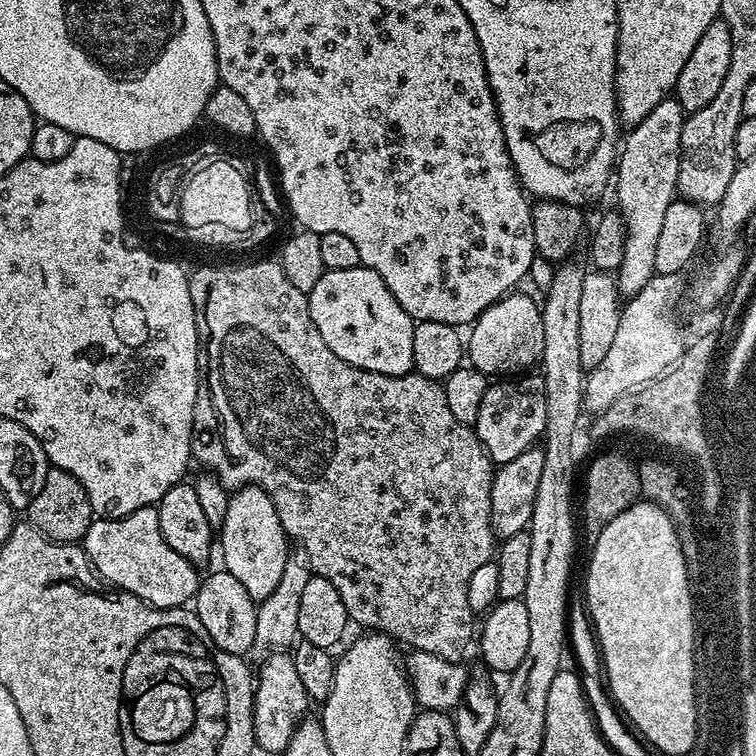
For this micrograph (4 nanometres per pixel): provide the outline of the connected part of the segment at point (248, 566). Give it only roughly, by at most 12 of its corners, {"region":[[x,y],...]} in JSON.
{"region":[[235,489],[218,532],[223,571],[255,602],[290,558],[270,494]]}

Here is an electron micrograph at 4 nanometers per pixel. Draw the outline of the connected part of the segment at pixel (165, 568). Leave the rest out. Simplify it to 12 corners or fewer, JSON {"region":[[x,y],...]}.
{"region":[[155,507],[93,519],[82,547],[101,580],[154,608],[187,605],[197,565]]}

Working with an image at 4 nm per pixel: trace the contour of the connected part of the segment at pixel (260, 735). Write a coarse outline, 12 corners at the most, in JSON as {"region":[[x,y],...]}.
{"region":[[287,651],[263,657],[254,680],[256,748],[283,754],[309,715]]}

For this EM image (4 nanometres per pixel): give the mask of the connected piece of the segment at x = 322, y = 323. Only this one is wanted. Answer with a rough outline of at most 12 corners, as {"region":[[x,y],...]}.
{"region":[[363,266],[307,292],[322,342],[350,366],[413,371],[414,321]]}

